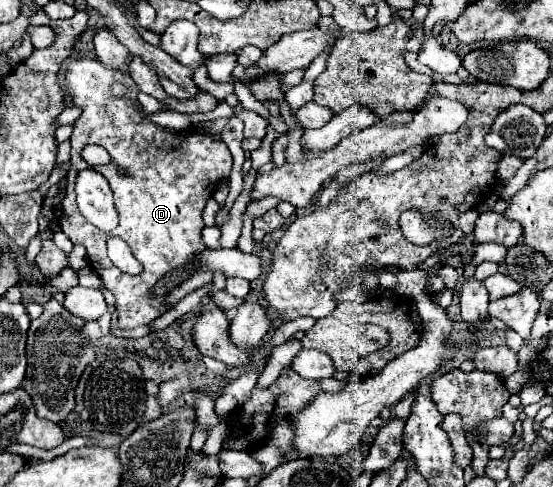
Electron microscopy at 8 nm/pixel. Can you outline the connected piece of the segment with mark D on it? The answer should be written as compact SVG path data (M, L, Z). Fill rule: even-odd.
M96 59L70 61L66 65L64 81L72 95L72 105L82 107L84 111L74 123L74 133L70 137L72 167L66 176L67 194L62 202L58 222L72 243L82 243L88 249L90 267L100 275L104 287L116 297L116 311L120 313L118 325L122 329L134 329L164 315L168 309L166 297L150 299L150 287L154 287L158 279L166 279L166 275L182 271L182 267L194 259L198 251L206 249L202 241L202 209L220 185L222 177L230 175L232 155L222 141L214 141L208 135L200 135L195 131L168 133L144 119L132 105L138 95L138 85L132 83L130 75L112 71ZM114 81L128 87L128 93L120 99L112 93ZM86 145L102 145L112 157L110 165L96 167L96 171L108 179L114 193L116 211L120 215L120 225L110 233L104 233L88 223L76 205L76 177L82 169L90 169L90 165L80 155L82 147ZM118 167L126 169L128 175L120 175ZM110 237L122 237L128 243L134 257L144 265L140 275L132 277L112 265L106 255L106 241Z

